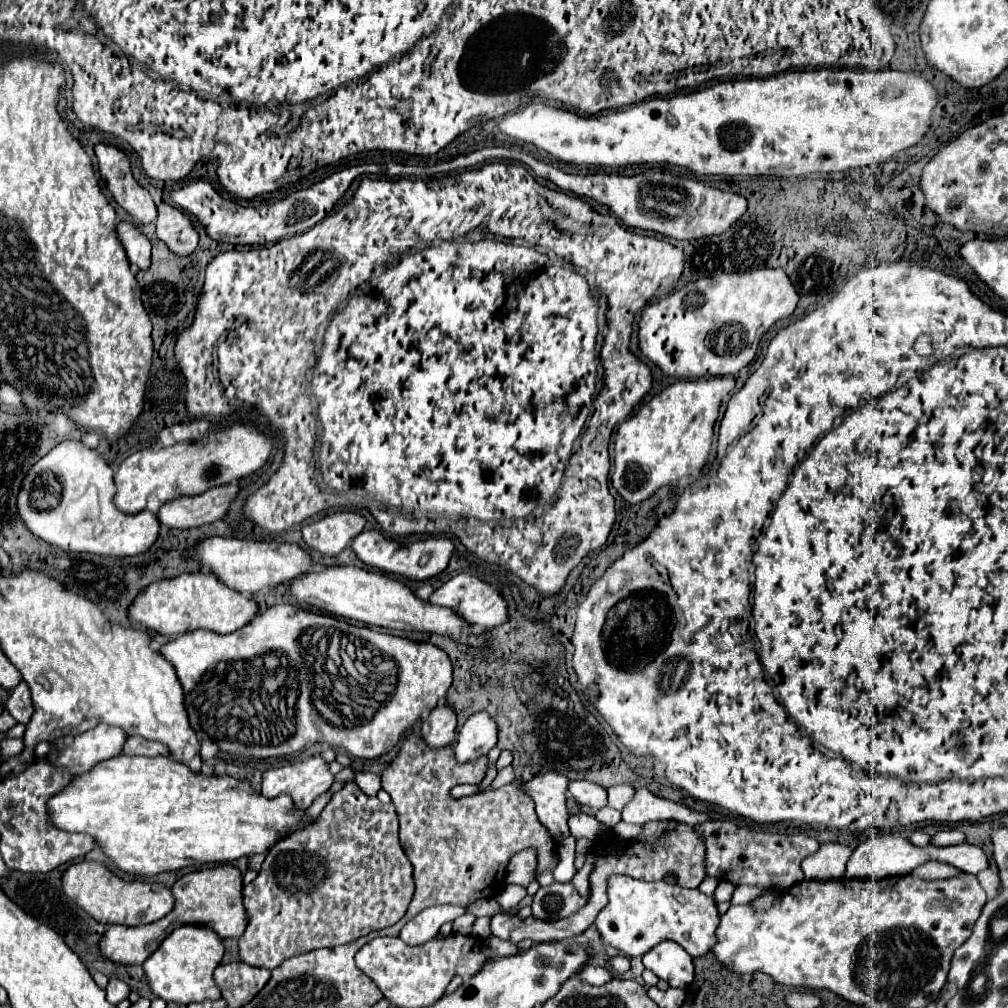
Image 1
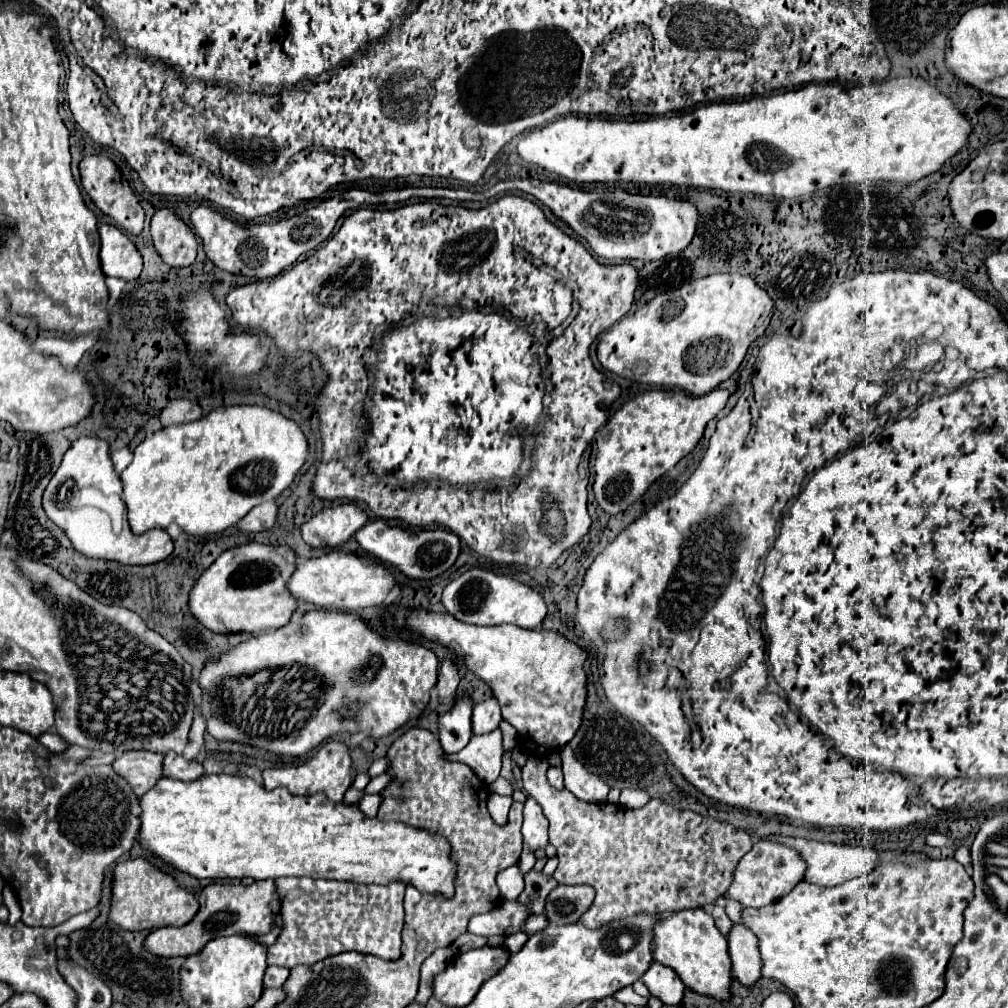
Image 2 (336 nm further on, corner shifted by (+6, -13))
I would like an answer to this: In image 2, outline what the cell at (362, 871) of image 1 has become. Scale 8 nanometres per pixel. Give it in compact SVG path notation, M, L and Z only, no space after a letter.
M278 878L278 894L282 900L282 934L274 946L268 948L268 964L278 964L294 968L298 964L316 964L328 956L340 952L362 952L372 954L384 960L400 958L400 932L404 926L404 884L392 882L388 886L376 884L354 884L354 882L336 882L336 880L312 880L312 878Z

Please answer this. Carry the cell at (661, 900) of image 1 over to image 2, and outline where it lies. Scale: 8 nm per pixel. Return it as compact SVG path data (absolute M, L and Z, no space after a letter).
M682 910L666 918L654 928L654 960L670 966L686 988L692 992L716 998L722 1004L728 1004L730 984L732 984L732 962L728 954L728 942L714 926L714 920L704 910Z

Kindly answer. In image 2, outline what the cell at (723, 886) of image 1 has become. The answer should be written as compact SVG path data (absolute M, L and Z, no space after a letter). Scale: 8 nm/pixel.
M728 900L726 914L728 914L728 918L730 918L734 924L742 924L742 906L740 906L736 900Z

